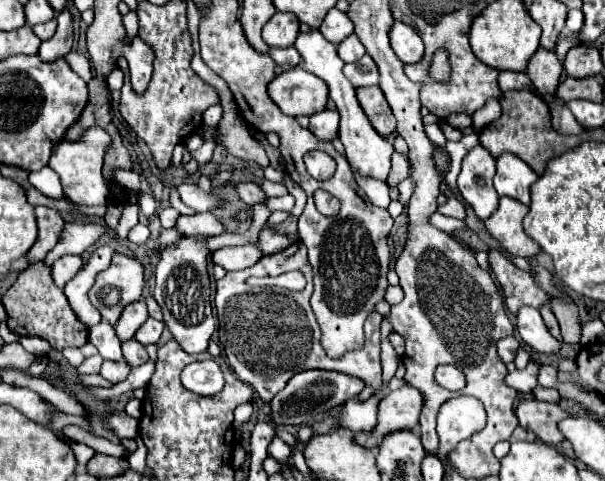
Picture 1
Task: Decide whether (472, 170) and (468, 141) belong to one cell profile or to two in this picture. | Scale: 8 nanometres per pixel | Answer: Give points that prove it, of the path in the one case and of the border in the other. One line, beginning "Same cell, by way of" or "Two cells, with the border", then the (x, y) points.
Two cells, with the border (469, 205), (460, 196), (457, 179), (465, 155), (475, 145), (480, 144)

